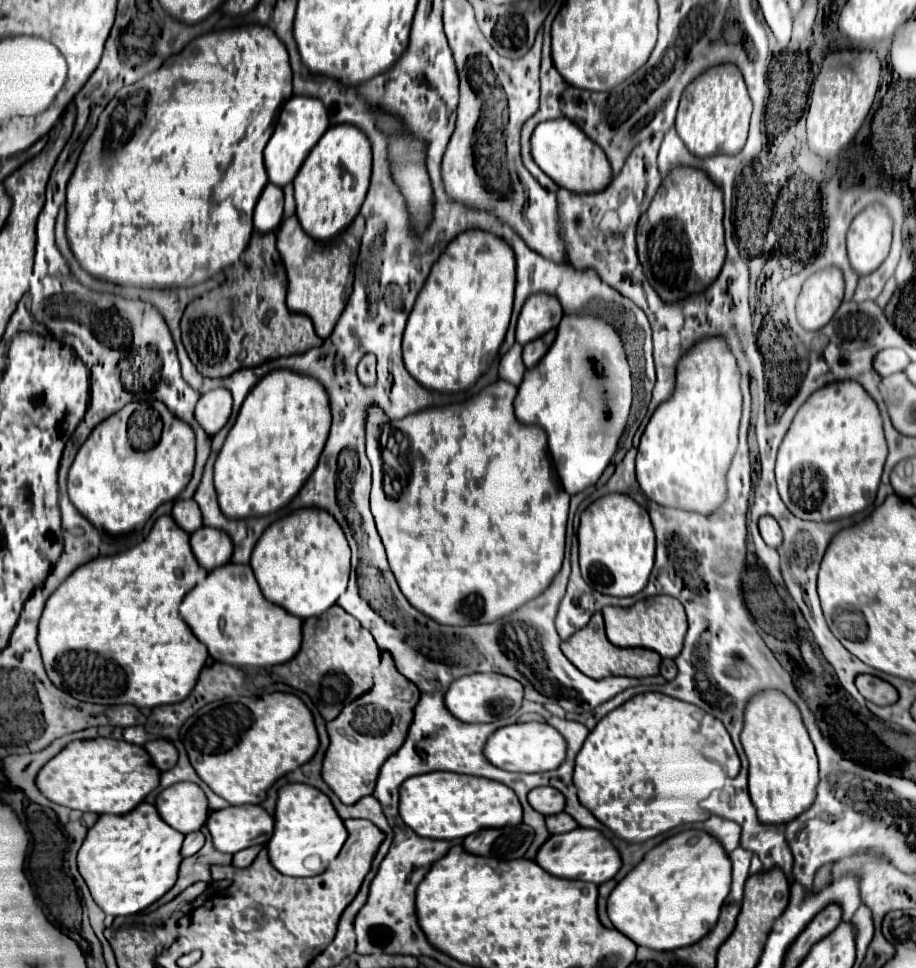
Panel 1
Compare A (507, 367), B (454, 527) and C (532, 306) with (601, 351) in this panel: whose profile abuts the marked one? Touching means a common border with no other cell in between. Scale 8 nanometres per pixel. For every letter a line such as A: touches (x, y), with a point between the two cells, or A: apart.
A: touches (522, 378)
B: touches (531, 424)
C: touches (560, 320)

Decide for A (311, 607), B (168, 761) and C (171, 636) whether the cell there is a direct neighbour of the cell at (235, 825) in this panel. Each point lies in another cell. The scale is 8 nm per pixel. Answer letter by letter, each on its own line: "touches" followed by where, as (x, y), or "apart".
A: apart
B: apart
C: apart

